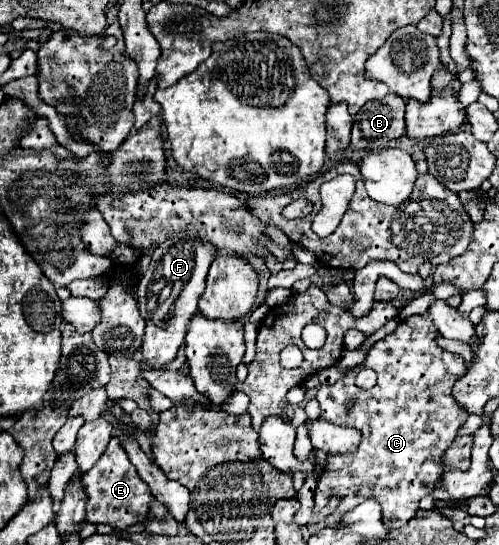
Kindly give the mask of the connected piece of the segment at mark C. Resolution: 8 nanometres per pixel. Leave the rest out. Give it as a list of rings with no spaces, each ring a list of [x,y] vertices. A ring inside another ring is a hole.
[[[427,313],[399,321],[399,327],[391,335],[387,335],[385,339],[377,341],[371,347],[371,351],[367,353],[365,361],[359,367],[353,367],[337,383],[321,385],[317,389],[315,399],[321,405],[319,419],[335,425],[355,427],[363,435],[355,455],[349,455],[347,459],[339,457],[339,461],[327,461],[327,467],[319,477],[315,491],[315,507],[325,507],[331,497],[339,499],[337,509],[325,517],[323,525],[339,525],[343,513],[351,511],[357,503],[363,503],[367,497],[377,497],[383,509],[383,523],[389,529],[397,529],[415,515],[415,511],[419,509],[419,501],[435,489],[435,483],[443,471],[441,457],[453,443],[453,439],[457,437],[461,425],[469,415],[451,395],[451,387],[467,371],[465,361],[461,359],[461,355],[453,355],[441,349],[435,343],[435,333],[437,333],[435,325],[431,323],[431,317]],[[365,367],[373,369],[379,375],[377,385],[369,391],[355,385],[355,375]]]

